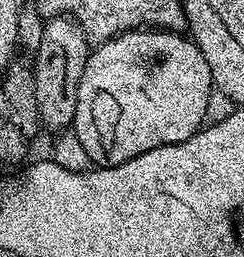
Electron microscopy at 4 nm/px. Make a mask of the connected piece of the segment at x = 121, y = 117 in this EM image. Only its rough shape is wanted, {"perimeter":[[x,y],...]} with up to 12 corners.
{"perimeter":[[174,30],[87,55],[73,132],[96,167],[189,140],[213,83]]}

